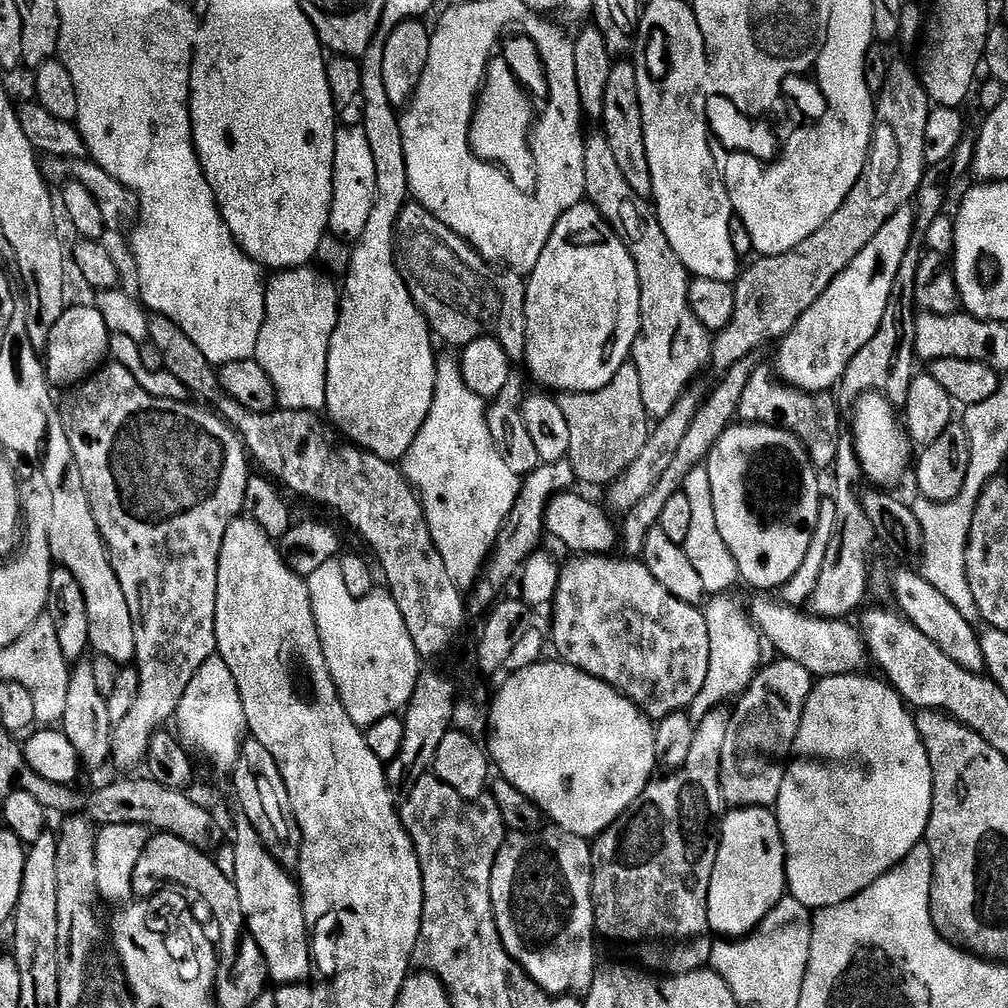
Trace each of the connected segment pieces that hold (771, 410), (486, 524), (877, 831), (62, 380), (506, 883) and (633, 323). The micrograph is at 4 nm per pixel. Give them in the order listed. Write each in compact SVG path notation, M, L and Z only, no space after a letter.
M758 366L746 383L746 390L738 402L736 415L746 424L772 424L775 428L784 428L800 439L806 447L817 469L831 469L838 454L840 413L842 408L837 397L831 391L804 392L784 383L771 367Z
M437 359L434 402L418 438L403 458L402 471L420 498L447 572L455 576L461 590L471 589L477 583L476 575L485 571L498 534L520 493L522 478L502 462L490 434L486 402L466 386L459 359Z
M849 674L847 676L826 676L817 679L812 686L812 693L804 707L802 722L796 735L795 755L813 756L816 760L793 759L786 770L786 778L782 782L782 790L778 794L774 811L780 823L780 833L784 839L784 869L788 879L787 891L802 906L810 910L833 908L850 898L854 898L862 890L866 890L878 878L886 875L895 864L901 864L928 835L928 823L932 813L932 767L926 754L924 740L918 734L916 722L909 705L900 697L900 693L883 679L871 680L865 674Z
M94 306L88 308L65 307L54 334L50 334L46 353L46 375L53 389L71 390L84 383L109 359L108 337L110 333L102 314Z
M548 826L535 834L508 832L492 871L492 905L504 949L549 996L587 993L598 971L596 911L592 905L592 844L585 837Z
M581 202L573 205L558 218L554 230L550 234L550 242L546 242L546 250L542 250L542 258L534 266L534 270L527 277L526 287L526 346L524 347L523 363L528 364L532 376L540 384L545 384L553 393L562 392L596 392L605 388L618 374L622 365L629 363L632 347L640 334L640 287L638 286L638 270L634 266L634 258L630 258L630 250L618 238L618 234L602 218L602 214L591 204Z

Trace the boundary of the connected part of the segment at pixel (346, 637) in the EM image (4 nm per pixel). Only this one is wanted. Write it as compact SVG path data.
M335 563L322 566L322 570L314 570L310 577L310 587L310 602L314 610L314 622L318 622L322 650L326 654L326 662L330 666L330 674L336 683L340 701L354 724L361 730L367 730L382 718L403 711L417 688L417 680L422 671L422 658L410 639L410 630L406 630L402 610L398 610L398 602L394 602L392 593L387 590L374 590L370 595L354 598L350 590L346 590L342 570Z

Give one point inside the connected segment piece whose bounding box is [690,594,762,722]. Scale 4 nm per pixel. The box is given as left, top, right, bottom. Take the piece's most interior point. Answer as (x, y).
(735, 641)

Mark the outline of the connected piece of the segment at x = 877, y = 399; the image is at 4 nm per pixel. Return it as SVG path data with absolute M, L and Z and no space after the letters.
M868 392L856 401L854 411L856 413L852 416L850 433L856 446L856 454L860 459L863 475L868 480L872 479L876 483L873 485L876 486L896 484L907 472L909 475L914 445L908 439L905 425L898 415L898 408L879 392Z

